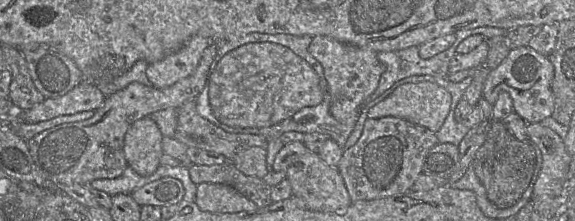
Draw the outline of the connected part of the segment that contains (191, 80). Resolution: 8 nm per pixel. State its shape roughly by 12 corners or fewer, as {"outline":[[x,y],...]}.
{"outline":[[218,45],[196,70],[158,89],[132,82],[94,115],[26,141],[57,185],[114,179],[137,120],[202,92]]}

